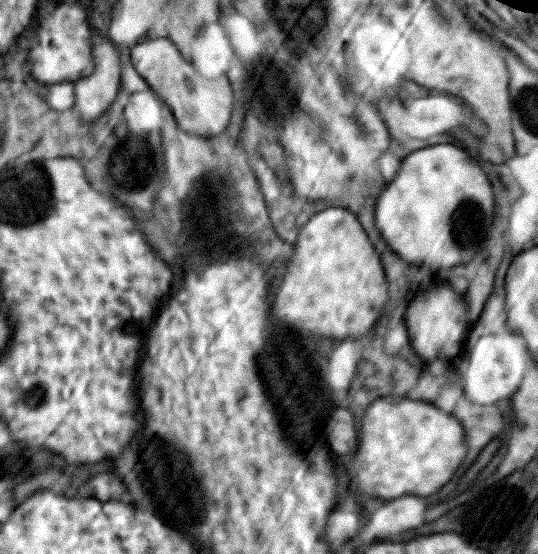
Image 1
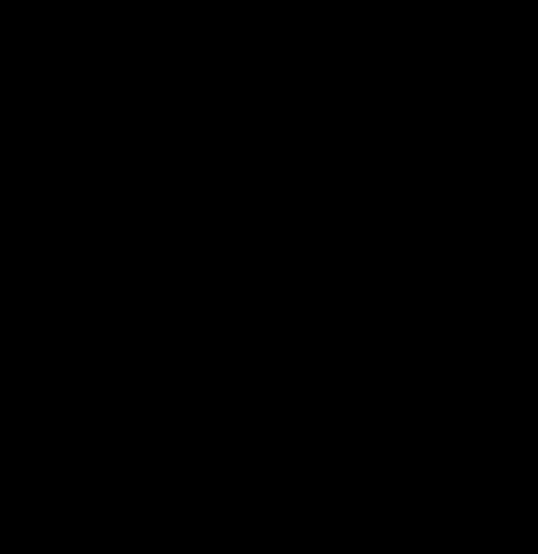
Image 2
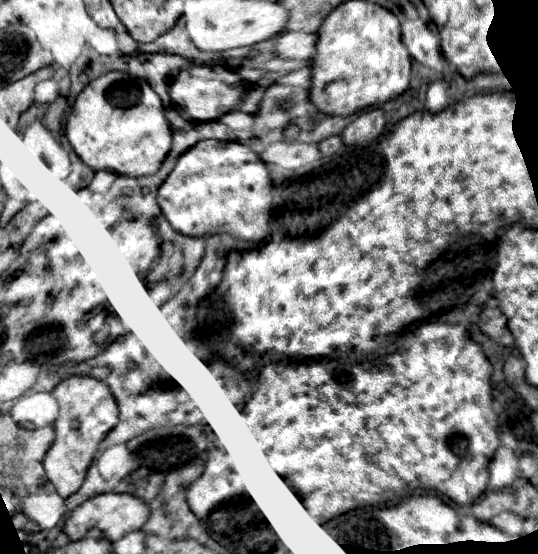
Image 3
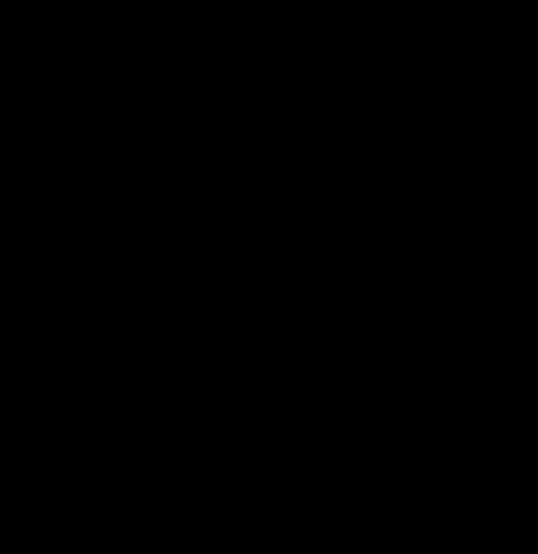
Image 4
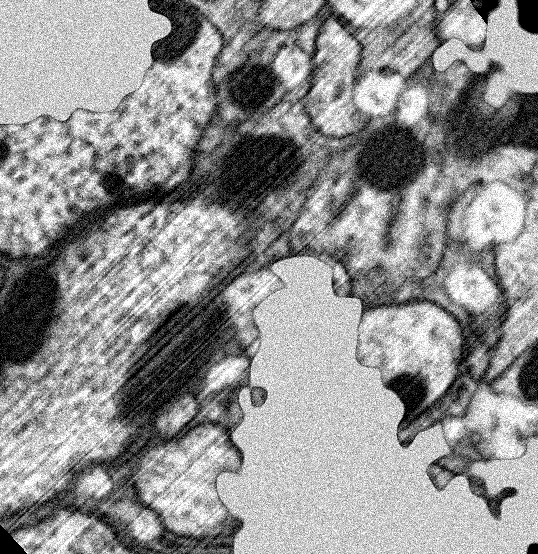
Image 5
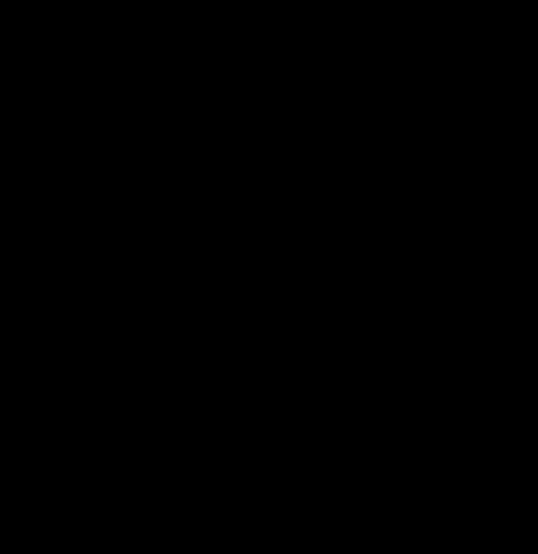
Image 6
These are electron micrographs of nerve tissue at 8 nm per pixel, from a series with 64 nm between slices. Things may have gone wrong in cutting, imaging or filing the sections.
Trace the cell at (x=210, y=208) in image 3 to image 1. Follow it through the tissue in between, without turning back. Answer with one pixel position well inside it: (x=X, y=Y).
(x=333, y=286)

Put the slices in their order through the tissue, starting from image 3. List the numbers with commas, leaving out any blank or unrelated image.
3, 1, 5

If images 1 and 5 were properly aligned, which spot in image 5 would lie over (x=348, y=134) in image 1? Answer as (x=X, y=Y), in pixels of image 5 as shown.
(x=411, y=239)

